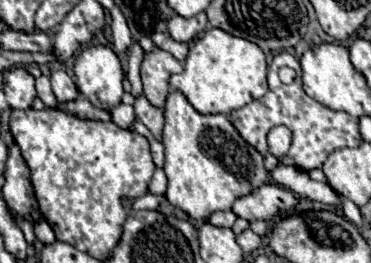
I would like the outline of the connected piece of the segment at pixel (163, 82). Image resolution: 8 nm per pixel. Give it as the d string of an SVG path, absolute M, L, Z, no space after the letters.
M154 50L150 54L144 54L142 60L142 84L144 84L144 96L150 100L152 106L164 108L168 92L170 92L170 76L176 72L182 72L182 64L164 50Z

